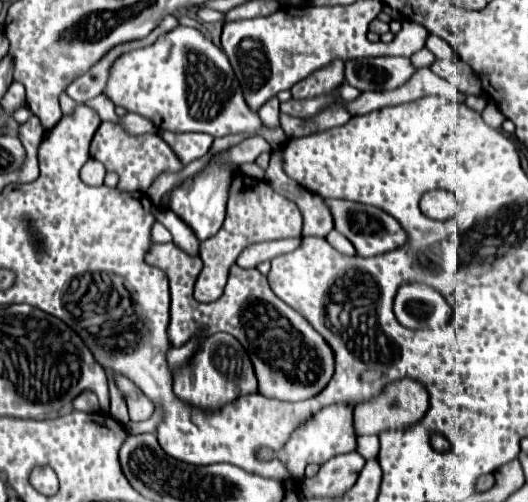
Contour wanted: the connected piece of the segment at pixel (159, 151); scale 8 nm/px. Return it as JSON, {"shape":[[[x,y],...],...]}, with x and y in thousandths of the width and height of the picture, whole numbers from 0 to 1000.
{"shape":[[[195,241],[180,265],[172,281],[172,313],[191,321],[203,341],[225,349],[222,365],[225,380],[275,384],[305,345],[339,345],[350,333],[335,313],[335,305],[309,281],[305,269],[297,265],[244,269],[225,245],[206,245],[206,241]]]}

